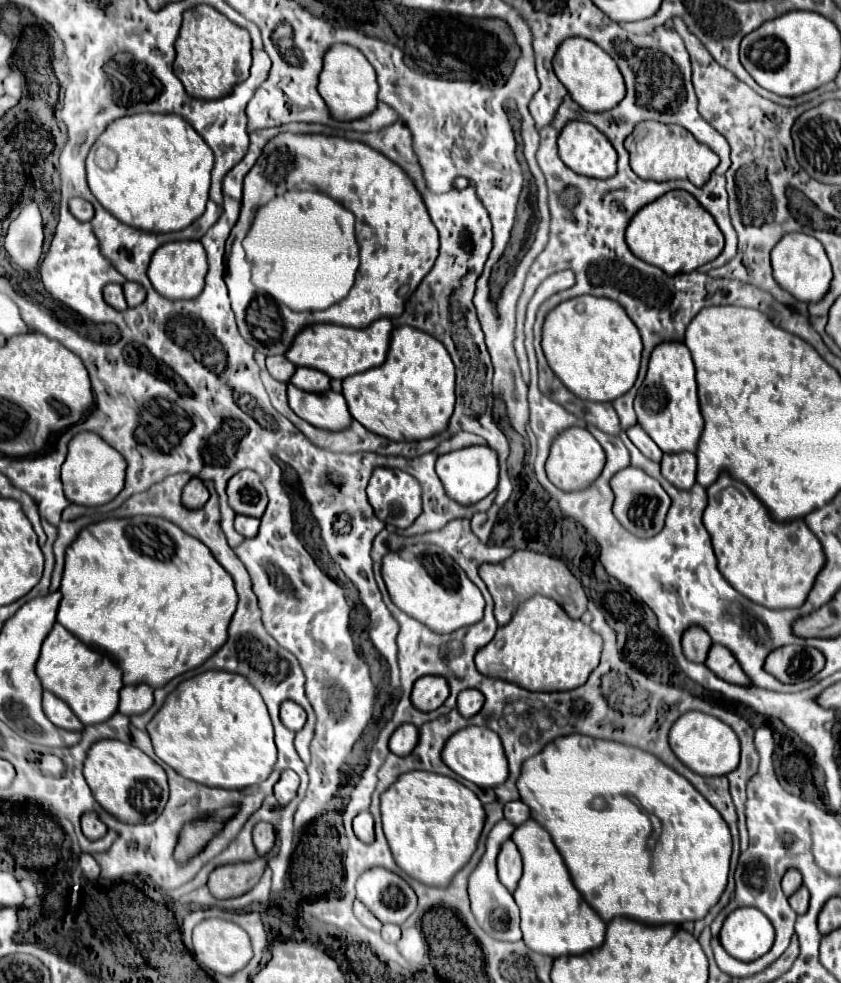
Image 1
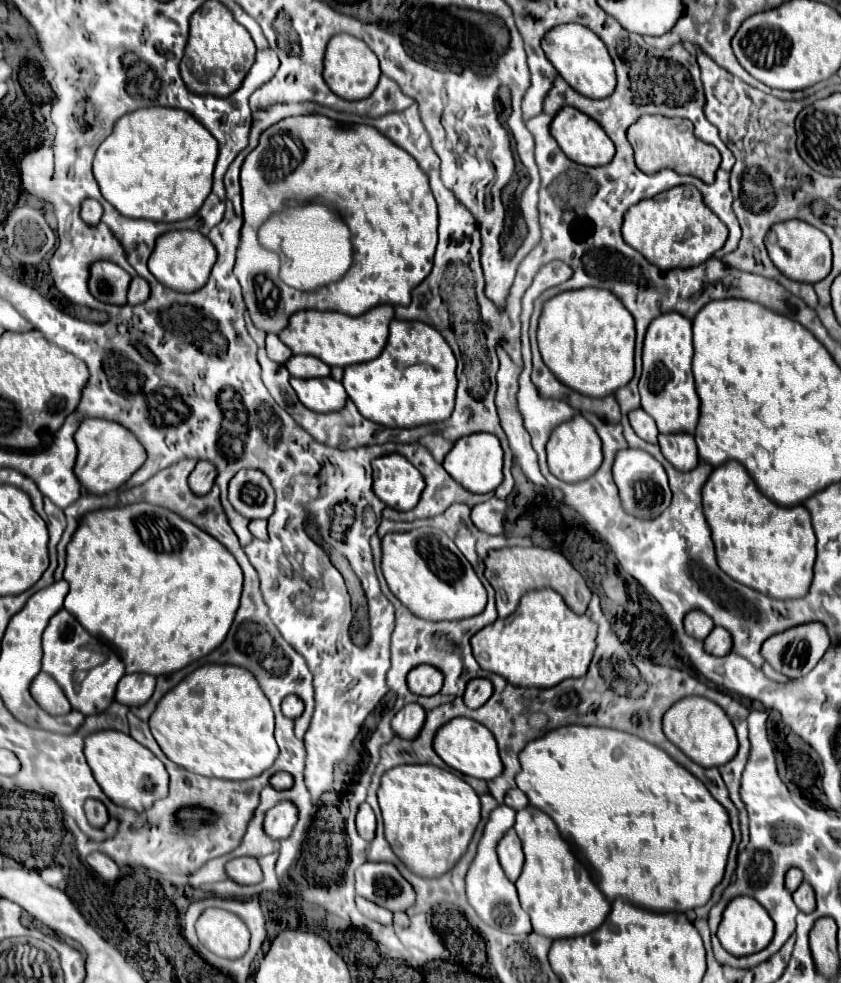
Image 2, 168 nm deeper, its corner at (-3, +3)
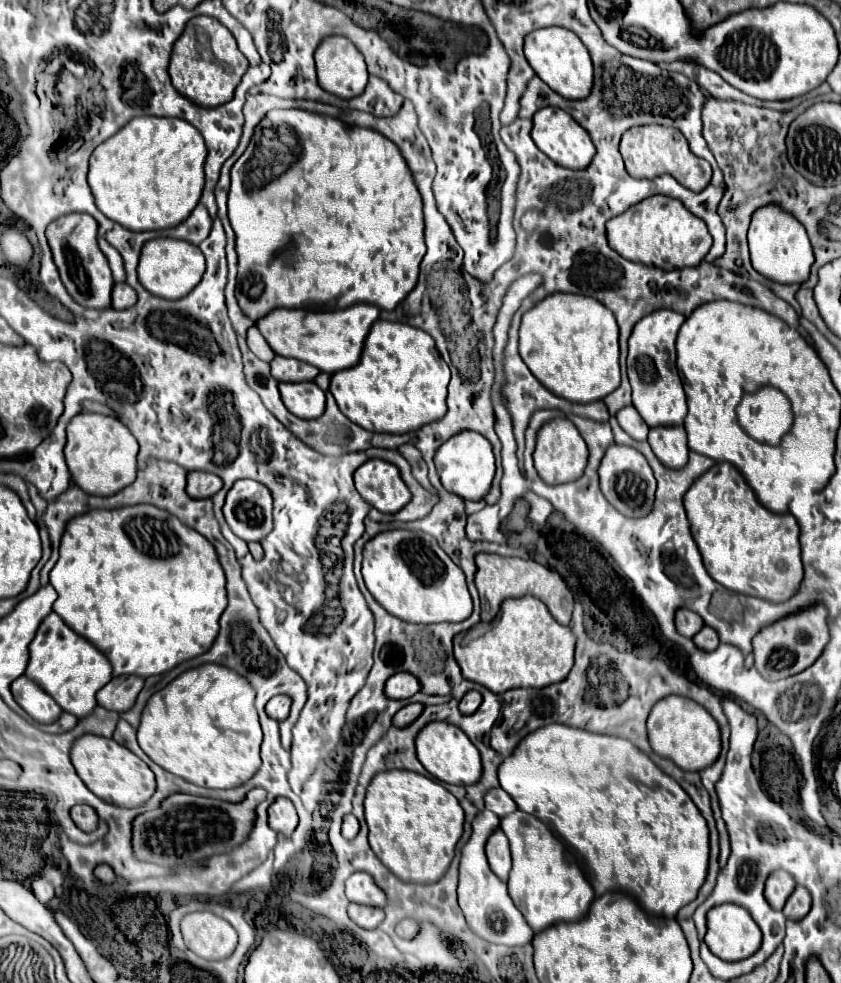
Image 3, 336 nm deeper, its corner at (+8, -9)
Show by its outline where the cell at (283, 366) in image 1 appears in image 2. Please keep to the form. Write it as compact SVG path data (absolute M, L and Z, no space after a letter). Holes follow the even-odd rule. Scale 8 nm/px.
M266 335L266 351L268 357L274 359L276 363L286 363L288 357L292 355L292 351L278 339L278 335Z

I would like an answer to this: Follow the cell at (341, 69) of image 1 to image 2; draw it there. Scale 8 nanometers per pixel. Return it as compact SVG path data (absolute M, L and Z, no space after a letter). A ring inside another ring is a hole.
M340 33L340 35L334 35L330 41L328 41L328 47L326 47L326 57L324 57L324 79L328 83L328 87L342 99L348 99L348 101L356 101L356 99L366 99L378 79L380 79L380 67L378 67L378 57L374 55L374 51L362 41L362 39L356 39L348 33Z

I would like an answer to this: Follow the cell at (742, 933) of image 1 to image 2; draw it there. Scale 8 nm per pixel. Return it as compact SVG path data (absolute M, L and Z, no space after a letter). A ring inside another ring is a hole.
M744 895L726 905L716 935L728 953L752 955L772 941L774 921L756 899Z

